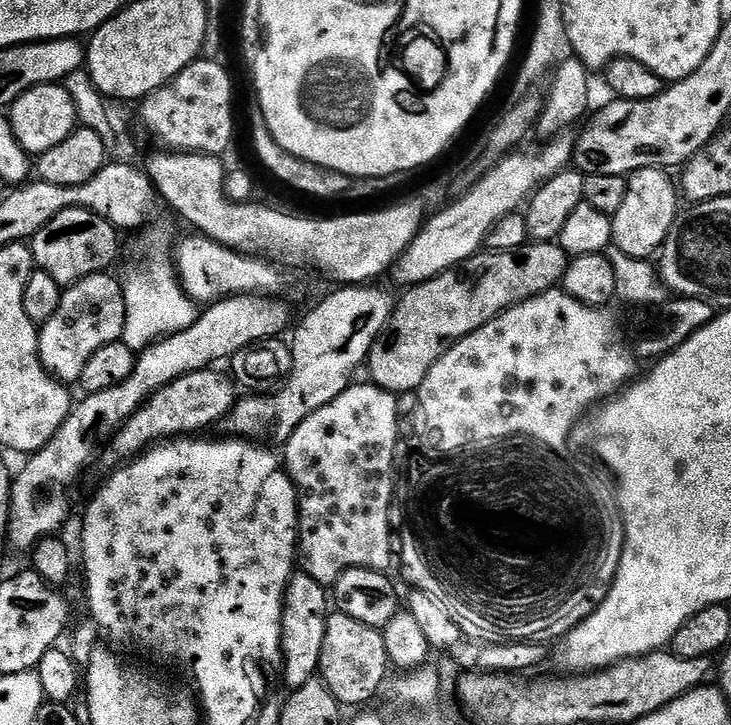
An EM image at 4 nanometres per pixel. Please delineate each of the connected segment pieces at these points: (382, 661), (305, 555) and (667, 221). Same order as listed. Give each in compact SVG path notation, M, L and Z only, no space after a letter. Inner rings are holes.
M339 610L329 613L319 673L343 707L370 701L383 684L388 668L390 661L386 654L385 638L379 629L350 618Z
M365 382L353 383L334 402L322 406L322 410L314 410L310 418L303 420L294 430L288 443L283 445L282 460L286 471L296 484L296 491L300 497L300 543L298 556L302 561L303 571L314 577L317 582L325 586L335 585L336 579L351 568L373 568L379 572L391 569L392 564L392 524L388 521L388 511L392 508L392 467L396 464L396 443L400 440L400 408L396 405L397 397L387 388L380 388L377 384Z
M639 168L627 177L628 189L626 198L622 198L622 206L612 216L612 244L632 257L649 259L664 244L670 234L672 224L678 219L676 212L676 196L678 188L665 169Z

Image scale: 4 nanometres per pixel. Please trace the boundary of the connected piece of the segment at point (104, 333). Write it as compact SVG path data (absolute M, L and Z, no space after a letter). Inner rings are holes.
M99 272L67 285L54 318L47 320L39 329L40 357L46 370L61 382L79 381L82 370L86 370L86 362L90 362L102 346L123 337L125 322L124 290L121 281L115 280L112 274Z

